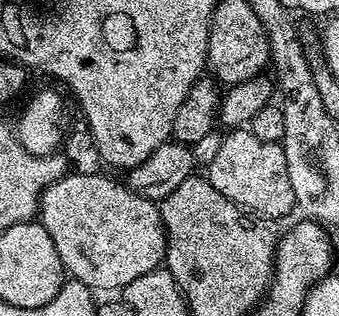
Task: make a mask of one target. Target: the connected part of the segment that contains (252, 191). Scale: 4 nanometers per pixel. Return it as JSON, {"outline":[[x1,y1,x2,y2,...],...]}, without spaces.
{"outline":[[245,127,234,128,222,136,219,151,207,167,207,179,219,195,259,217,285,217,294,212,297,204,295,191,291,191,291,179,287,176,287,155,281,144,258,139]]}

